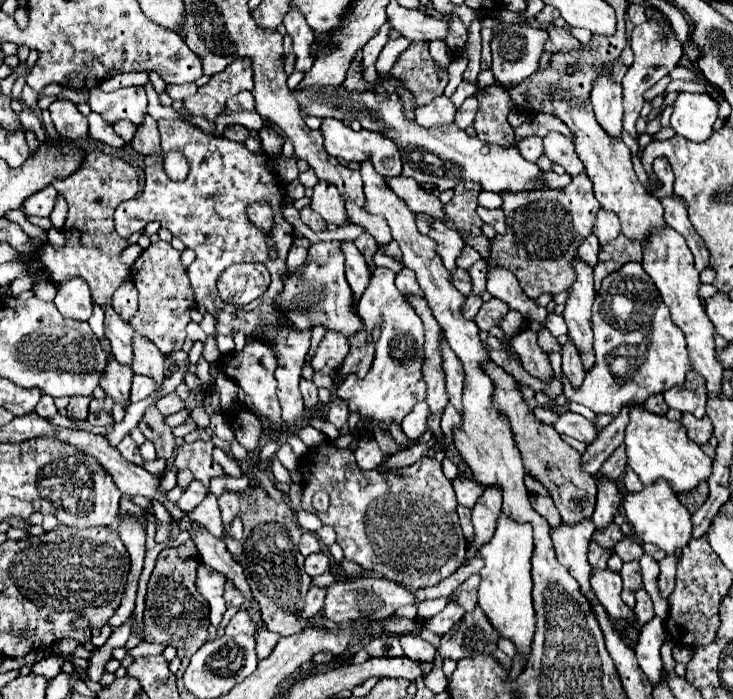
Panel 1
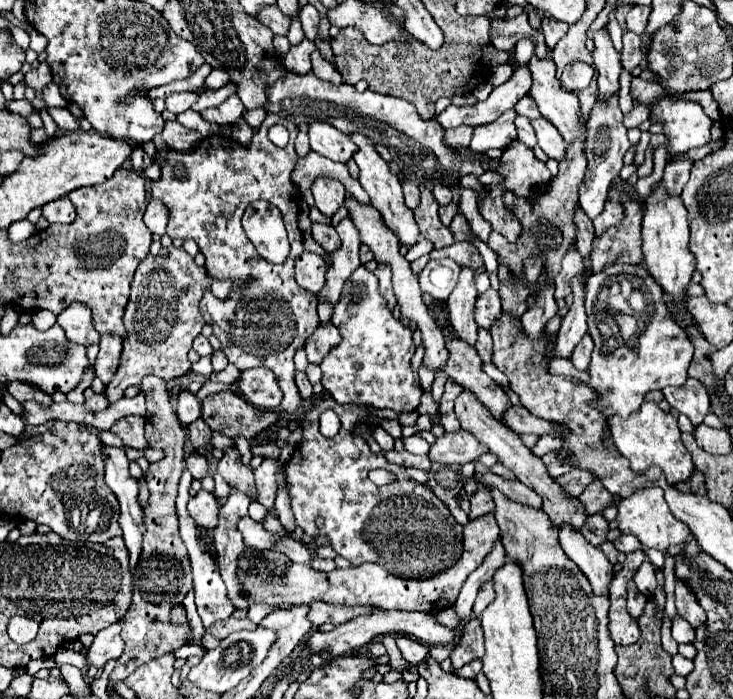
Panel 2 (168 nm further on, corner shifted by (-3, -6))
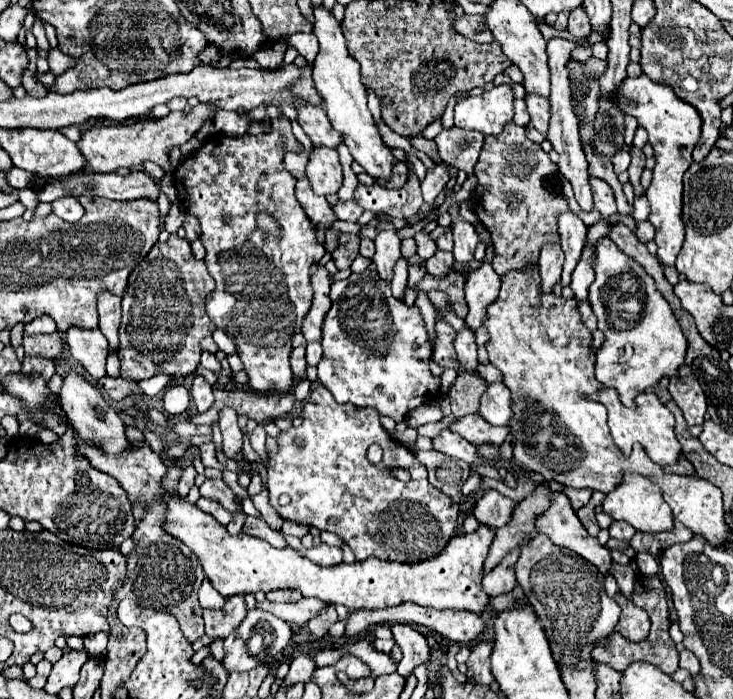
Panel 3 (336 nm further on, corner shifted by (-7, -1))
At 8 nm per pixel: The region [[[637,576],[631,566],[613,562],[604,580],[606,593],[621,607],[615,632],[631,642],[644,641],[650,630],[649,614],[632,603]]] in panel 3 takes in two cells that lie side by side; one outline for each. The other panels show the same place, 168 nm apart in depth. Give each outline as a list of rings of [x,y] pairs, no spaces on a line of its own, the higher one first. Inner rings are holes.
[[[614,563],[609,570],[609,574],[613,575],[617,580],[619,588],[621,588],[622,594],[625,598],[632,600],[632,594],[637,582],[637,574],[633,571],[629,565],[619,565],[619,563]]]
[[[607,574],[604,584],[606,593],[621,607],[615,632],[631,642],[644,641],[650,630],[649,614],[632,603],[632,600],[625,598],[613,575]]]

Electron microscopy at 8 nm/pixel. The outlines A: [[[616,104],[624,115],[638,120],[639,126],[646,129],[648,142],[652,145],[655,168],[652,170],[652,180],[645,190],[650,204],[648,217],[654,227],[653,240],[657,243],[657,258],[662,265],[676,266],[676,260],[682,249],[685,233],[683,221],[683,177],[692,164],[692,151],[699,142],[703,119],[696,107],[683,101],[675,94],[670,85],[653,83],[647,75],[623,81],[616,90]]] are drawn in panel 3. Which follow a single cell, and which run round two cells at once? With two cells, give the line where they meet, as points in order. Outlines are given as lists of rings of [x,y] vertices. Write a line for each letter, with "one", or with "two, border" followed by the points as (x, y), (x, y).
A: one

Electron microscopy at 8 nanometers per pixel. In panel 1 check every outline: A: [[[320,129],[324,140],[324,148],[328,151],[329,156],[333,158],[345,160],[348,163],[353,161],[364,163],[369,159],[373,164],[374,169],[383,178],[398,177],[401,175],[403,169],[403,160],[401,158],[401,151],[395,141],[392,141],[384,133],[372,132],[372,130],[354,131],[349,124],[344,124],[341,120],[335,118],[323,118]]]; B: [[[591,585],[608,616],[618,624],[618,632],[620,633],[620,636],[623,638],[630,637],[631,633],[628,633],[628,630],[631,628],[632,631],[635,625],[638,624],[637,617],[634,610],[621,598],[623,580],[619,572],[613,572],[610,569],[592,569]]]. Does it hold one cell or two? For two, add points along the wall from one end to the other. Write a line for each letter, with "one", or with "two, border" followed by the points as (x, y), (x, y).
A: one
B: one

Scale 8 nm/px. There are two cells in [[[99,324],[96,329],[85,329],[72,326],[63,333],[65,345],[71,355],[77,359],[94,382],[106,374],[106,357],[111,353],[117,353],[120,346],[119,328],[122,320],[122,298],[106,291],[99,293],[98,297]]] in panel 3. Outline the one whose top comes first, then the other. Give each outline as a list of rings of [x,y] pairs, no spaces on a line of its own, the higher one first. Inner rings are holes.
[[[106,291],[98,297],[98,328],[108,341],[108,355],[117,353],[120,346],[119,328],[122,320],[122,298]]]
[[[72,326],[63,333],[65,345],[94,382],[106,374],[108,341],[99,329],[85,329]]]

